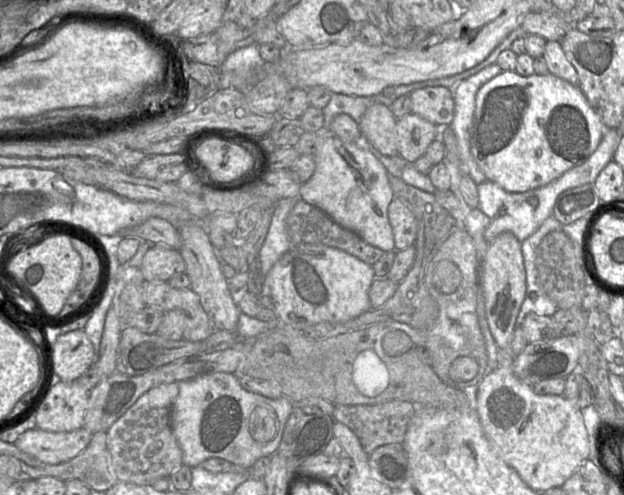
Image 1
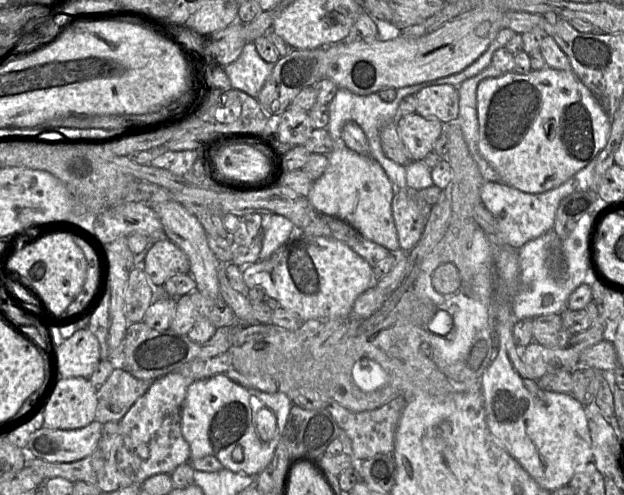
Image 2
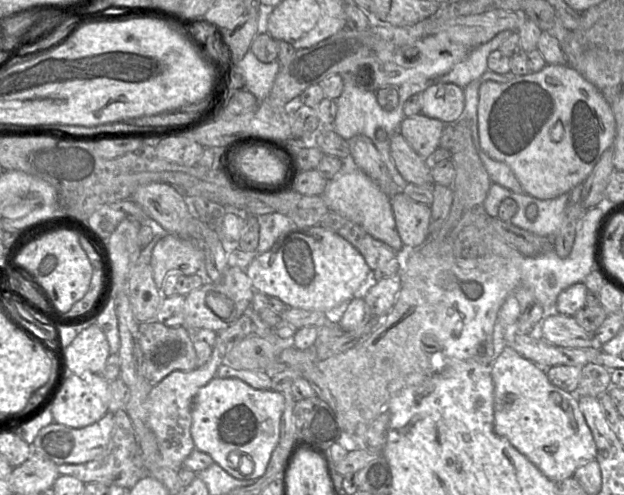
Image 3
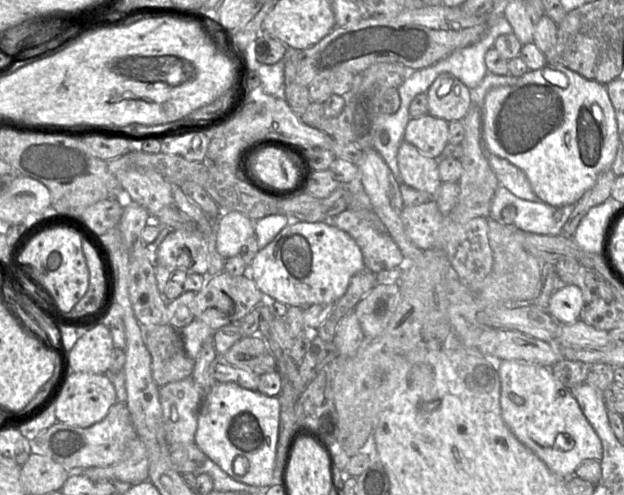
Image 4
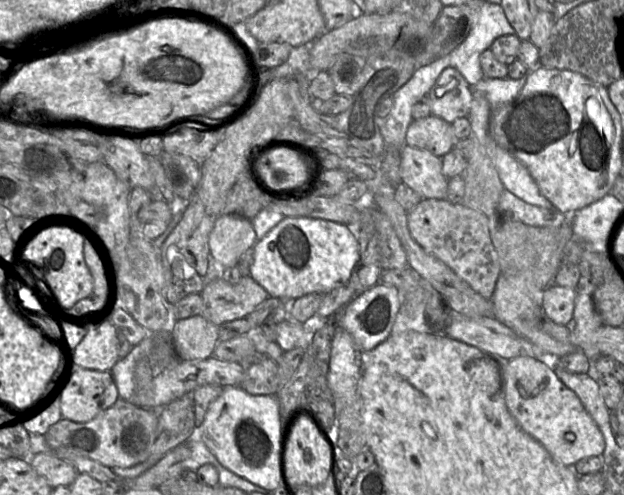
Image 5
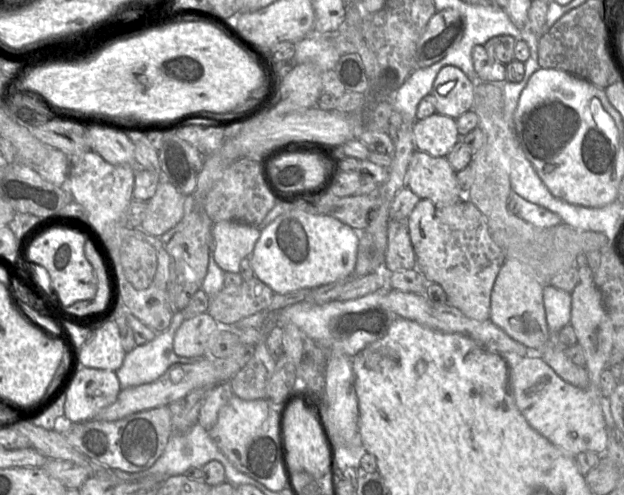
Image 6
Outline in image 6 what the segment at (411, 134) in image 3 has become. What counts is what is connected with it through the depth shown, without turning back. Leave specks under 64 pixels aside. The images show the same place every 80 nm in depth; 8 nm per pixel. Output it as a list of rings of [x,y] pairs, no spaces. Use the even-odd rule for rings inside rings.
[[[437,112],[417,119],[412,129],[416,150],[434,157],[446,157],[461,138],[456,119]]]

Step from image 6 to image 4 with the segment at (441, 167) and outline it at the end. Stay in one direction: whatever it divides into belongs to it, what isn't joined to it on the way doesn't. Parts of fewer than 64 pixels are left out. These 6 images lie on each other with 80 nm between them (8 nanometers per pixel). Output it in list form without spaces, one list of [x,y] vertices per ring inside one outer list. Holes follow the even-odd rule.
[[[403,141],[397,154],[400,183],[427,192],[433,199],[440,185],[438,161],[424,155],[415,146]]]

